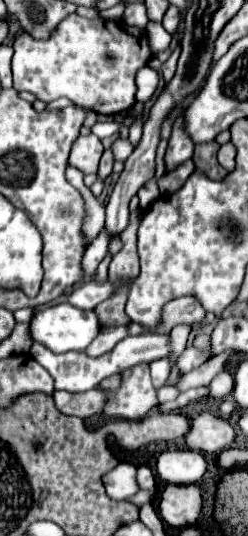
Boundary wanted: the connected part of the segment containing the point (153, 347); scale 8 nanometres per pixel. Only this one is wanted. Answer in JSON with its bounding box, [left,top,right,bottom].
[30,335,168,393]

